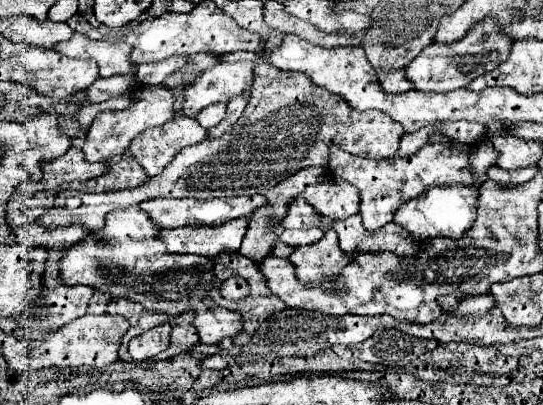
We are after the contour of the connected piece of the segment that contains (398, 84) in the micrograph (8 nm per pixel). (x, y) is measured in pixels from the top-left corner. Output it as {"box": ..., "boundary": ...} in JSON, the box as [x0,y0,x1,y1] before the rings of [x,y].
{"box":[378,69,412,93],"boundary":[[[404,69],[398,71],[390,71],[390,73],[378,73],[380,75],[380,83],[382,89],[386,93],[404,93],[404,89],[412,89],[410,81],[404,77]]]}

